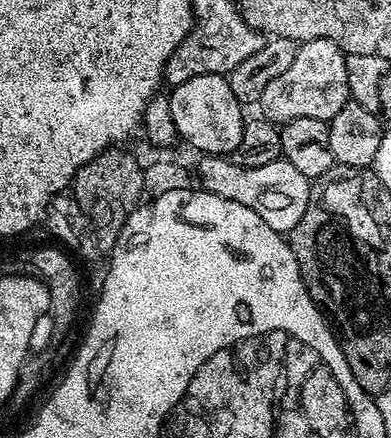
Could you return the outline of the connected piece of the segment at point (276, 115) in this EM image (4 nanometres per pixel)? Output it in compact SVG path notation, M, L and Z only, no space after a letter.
M309 40L302 43L298 47L293 64L290 64L281 75L274 77L261 92L257 106L258 109L263 109L262 117L274 124L292 122L302 118L330 123L331 118L337 116L337 112L341 112L341 108L345 108L345 104L351 98L353 75L347 71L347 62L349 62L348 55L344 54L337 44L333 44L333 40Z

